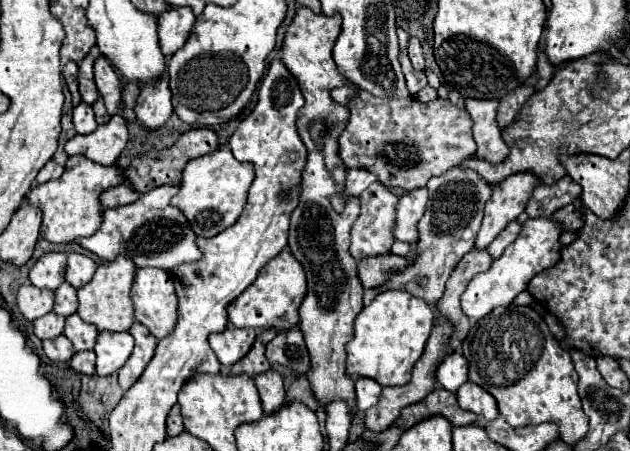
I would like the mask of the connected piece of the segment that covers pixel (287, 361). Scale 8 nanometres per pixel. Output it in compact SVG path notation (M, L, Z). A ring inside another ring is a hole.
M298 328L278 332L276 338L266 344L266 358L270 360L270 364L282 364L296 374L306 374L310 370L310 354Z

